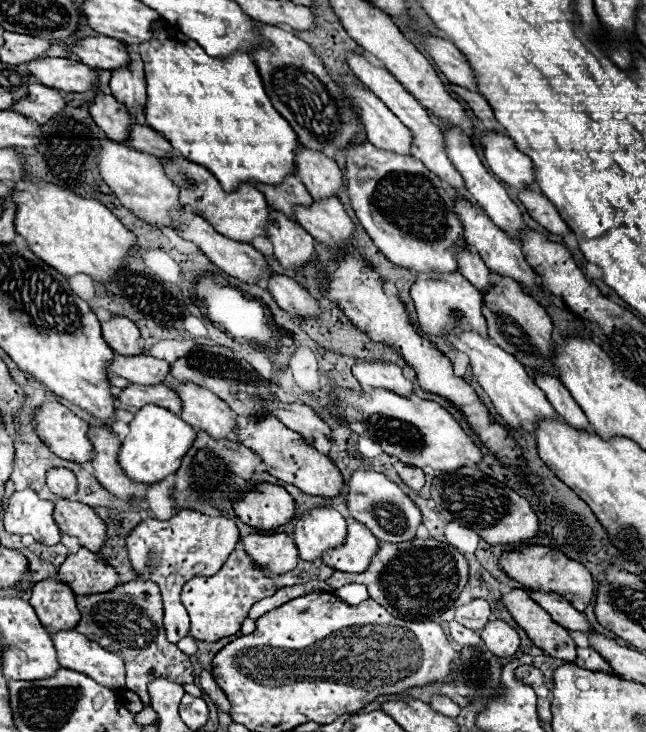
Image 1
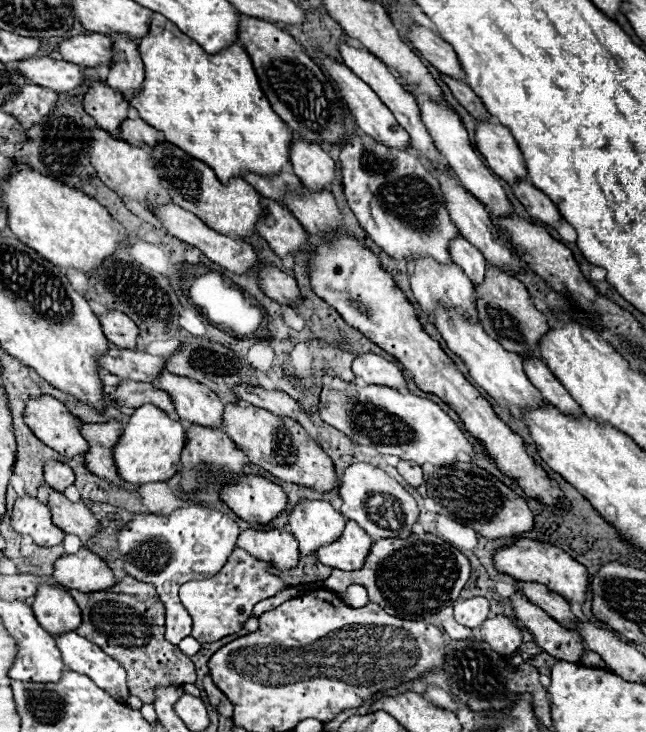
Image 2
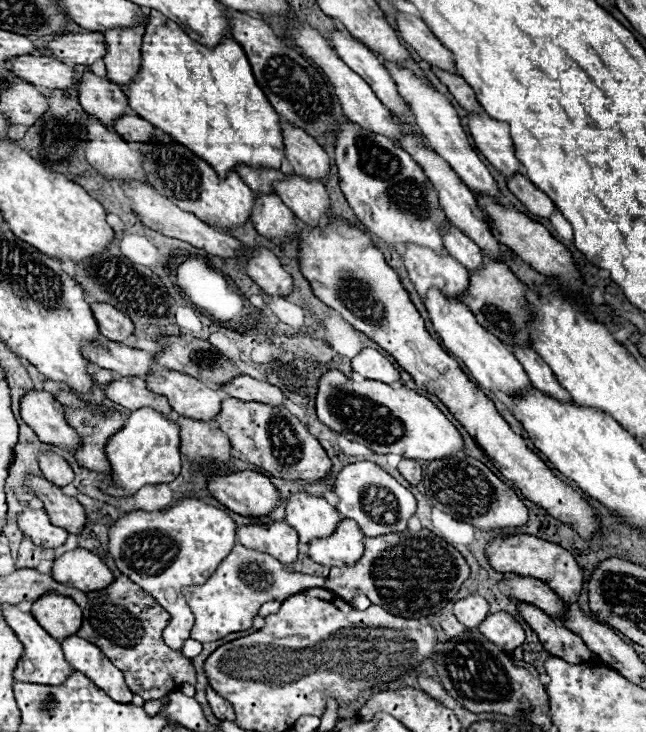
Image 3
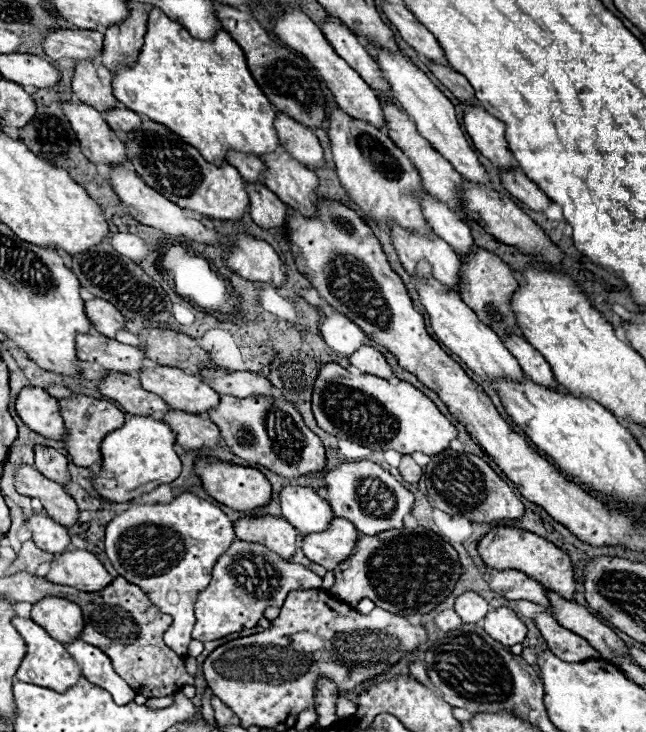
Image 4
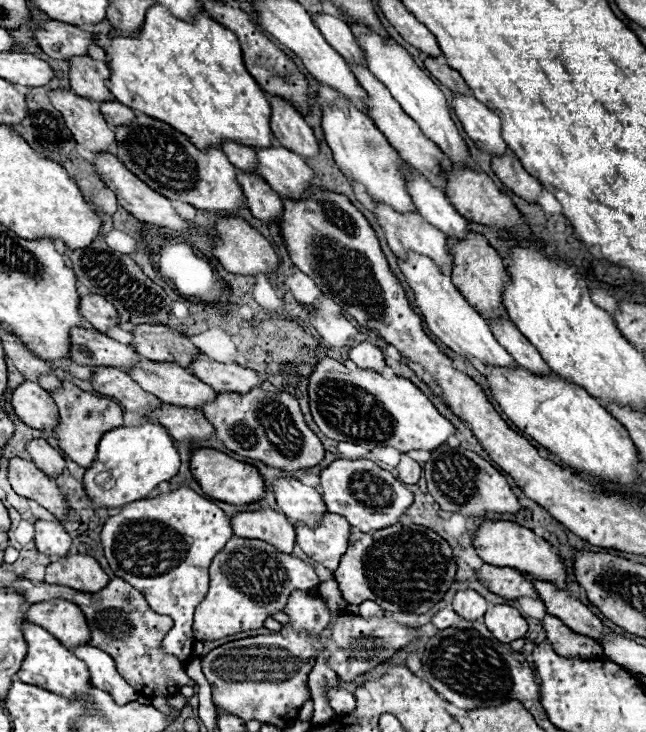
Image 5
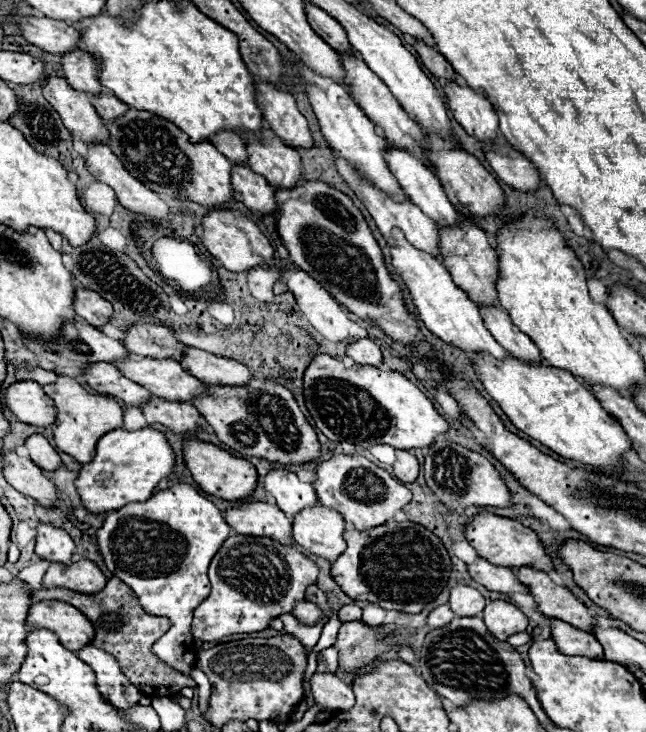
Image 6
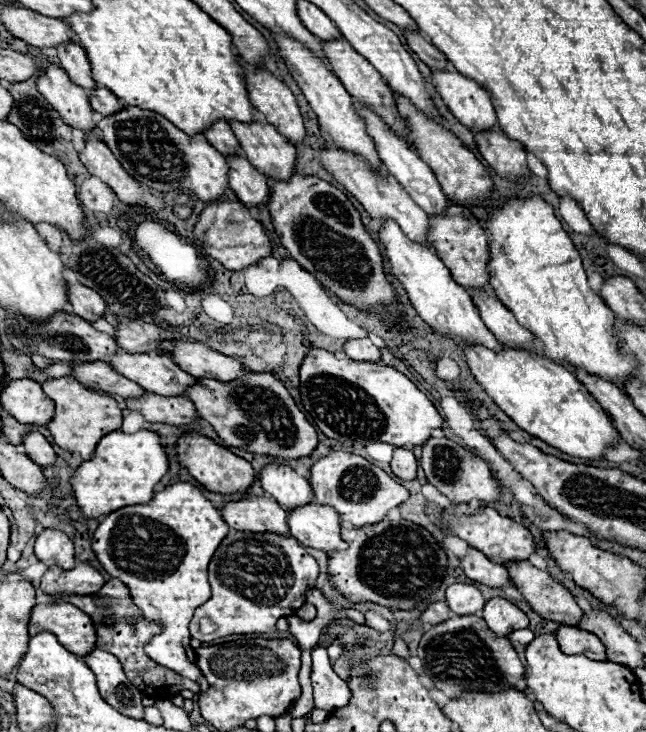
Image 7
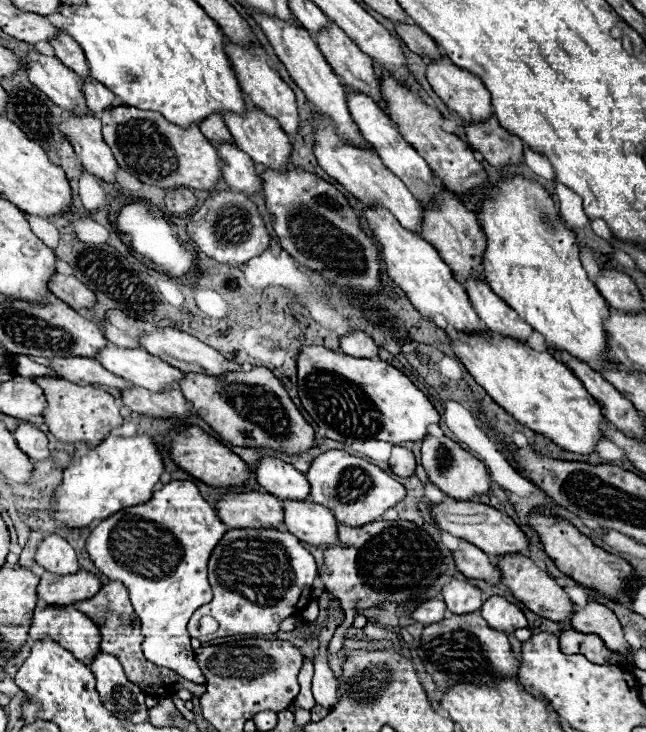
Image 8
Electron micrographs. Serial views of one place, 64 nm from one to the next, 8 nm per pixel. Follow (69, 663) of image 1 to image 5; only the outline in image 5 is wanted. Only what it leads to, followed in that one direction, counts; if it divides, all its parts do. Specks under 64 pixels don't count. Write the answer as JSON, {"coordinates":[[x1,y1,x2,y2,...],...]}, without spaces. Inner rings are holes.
{"coordinates":[[88,644,78,646,72,652,88,664,88,670,92,674,92,686,108,692,116,704,124,706,138,698,138,692,116,672,116,664,110,654]]}

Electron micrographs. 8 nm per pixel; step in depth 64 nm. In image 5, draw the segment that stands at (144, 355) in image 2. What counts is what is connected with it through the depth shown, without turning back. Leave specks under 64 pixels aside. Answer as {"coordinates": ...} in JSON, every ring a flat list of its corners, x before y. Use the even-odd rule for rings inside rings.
{"coordinates":[[72,328,70,358,84,366,114,366,130,368,140,356,126,344,120,344,94,328]]}

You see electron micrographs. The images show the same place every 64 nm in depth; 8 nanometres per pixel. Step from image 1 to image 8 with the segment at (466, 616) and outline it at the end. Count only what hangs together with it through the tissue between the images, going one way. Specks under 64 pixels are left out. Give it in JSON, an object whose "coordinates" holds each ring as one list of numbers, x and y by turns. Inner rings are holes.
{"coordinates":[[452,580,442,588,444,602,452,614,470,614,482,608,482,592,478,586]]}

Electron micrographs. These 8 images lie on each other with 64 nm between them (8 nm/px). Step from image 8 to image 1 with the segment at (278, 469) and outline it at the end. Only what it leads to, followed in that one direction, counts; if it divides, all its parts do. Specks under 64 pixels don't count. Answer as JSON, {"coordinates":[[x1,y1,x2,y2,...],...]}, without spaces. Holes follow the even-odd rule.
{"coordinates":[[314,506,292,520,294,542,302,560,316,560,334,546,344,544,346,520,330,506]]}

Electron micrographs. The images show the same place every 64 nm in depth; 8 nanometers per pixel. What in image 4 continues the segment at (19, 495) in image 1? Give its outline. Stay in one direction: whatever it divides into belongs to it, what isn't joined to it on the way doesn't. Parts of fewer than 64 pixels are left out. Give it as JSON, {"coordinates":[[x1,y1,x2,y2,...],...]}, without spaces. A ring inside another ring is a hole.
{"coordinates":[[34,514,26,520,28,528,32,530,32,540,40,550,52,552,52,554,62,554,68,544,70,536,62,524,56,524,50,516,44,514]]}

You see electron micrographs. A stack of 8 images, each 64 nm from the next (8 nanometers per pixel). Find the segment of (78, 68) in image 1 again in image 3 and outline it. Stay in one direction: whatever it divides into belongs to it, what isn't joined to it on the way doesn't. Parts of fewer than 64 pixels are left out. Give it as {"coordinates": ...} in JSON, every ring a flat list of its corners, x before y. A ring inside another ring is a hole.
{"coordinates":[[16,56,16,60,6,60,6,68,20,78,22,82,34,84,38,88,48,88,48,90,66,90,74,84,74,68,64,66,58,60,44,58,44,56]]}

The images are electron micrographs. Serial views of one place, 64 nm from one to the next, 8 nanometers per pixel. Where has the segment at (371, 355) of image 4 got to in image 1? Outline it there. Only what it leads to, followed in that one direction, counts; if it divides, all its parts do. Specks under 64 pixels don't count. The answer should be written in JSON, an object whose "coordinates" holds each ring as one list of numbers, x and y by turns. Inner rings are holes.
{"coordinates":[[362,360,352,366,352,374,358,378,360,384,370,388,386,388,398,392,400,396,412,394,412,382,402,376,402,368,396,364]]}

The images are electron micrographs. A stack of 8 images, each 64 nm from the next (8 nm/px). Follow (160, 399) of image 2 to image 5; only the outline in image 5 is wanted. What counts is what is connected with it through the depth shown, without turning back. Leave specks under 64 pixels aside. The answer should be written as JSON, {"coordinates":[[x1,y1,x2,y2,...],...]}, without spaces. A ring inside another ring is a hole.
{"coordinates":[[96,368,90,382,96,392,110,398,118,398,122,408,138,412,142,416,160,406,160,400,154,394,142,390,140,384,134,382,120,368]]}

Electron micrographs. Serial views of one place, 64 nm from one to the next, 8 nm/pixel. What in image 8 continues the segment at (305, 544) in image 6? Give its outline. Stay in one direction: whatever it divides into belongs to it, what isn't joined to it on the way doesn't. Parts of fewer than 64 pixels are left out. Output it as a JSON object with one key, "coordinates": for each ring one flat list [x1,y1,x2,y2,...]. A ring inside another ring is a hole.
{"coordinates":[[284,500,284,524,290,534,312,546,330,546,338,542,336,520,332,512,308,500]]}

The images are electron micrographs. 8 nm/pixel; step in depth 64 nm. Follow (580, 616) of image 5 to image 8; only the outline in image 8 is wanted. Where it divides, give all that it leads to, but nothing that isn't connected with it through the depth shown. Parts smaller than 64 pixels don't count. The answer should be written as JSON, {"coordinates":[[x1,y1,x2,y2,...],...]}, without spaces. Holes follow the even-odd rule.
{"coordinates":[[504,554,496,558,496,568,500,568,502,584,512,590,512,594,532,612,536,612,542,618,554,620,554,622,570,622,570,614,574,612,574,604,570,602,568,594,550,578,544,570,540,570,528,556,522,554]]}

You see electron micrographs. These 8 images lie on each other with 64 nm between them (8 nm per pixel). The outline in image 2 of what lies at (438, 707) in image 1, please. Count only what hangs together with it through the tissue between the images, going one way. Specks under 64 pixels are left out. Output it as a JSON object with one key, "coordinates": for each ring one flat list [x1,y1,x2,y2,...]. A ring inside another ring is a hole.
{"coordinates":[[428,686,426,688,426,696,436,704,436,706,440,706,440,708,444,708,444,710,456,710,456,704,454,704,454,700,452,700,452,696,448,694,448,692,444,692,442,688,438,688,438,686]]}

